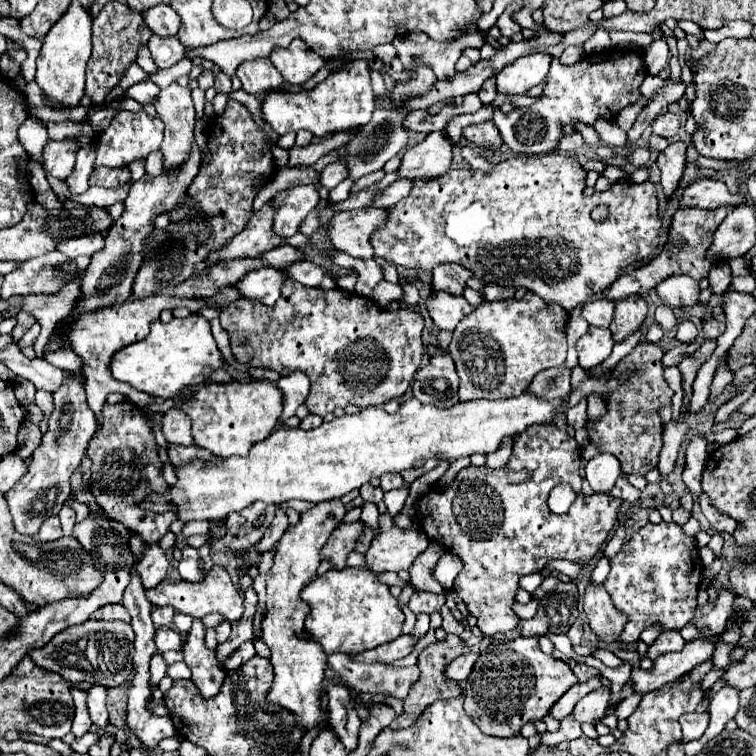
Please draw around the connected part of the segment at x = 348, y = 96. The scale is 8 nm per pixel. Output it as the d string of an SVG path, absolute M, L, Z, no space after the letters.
M356 60L344 66L340 72L334 72L324 82L320 82L314 90L302 92L270 92L268 100L262 104L264 120L278 134L286 134L290 130L308 130L314 136L326 136L344 132L356 126L364 126L372 120L372 112L376 108L376 96L370 84L370 64L368 60Z

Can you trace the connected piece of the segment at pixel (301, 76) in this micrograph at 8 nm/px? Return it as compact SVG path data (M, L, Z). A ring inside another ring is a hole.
M292 40L288 48L278 48L272 52L270 60L284 76L284 82L296 86L308 82L324 66L324 60L320 60L320 56L316 56L304 40Z

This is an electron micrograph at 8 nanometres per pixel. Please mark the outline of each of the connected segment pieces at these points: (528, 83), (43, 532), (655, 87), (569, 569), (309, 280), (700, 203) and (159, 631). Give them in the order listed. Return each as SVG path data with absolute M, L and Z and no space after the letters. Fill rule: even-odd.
M530 54L508 64L496 76L498 94L506 94L506 96L526 94L532 86L540 84L546 78L550 62L552 62L552 56Z
M50 516L50 518L44 520L44 524L42 524L40 532L38 532L38 538L44 540L44 542L62 538L62 528L60 528L60 520L58 520L58 516Z
M646 74L642 86L640 86L640 92L650 100L650 104L640 112L638 120L634 122L634 126L628 130L628 140L626 140L626 146L630 148L646 130L648 126L656 120L658 112L662 108L666 108L668 104L676 102L680 96L684 96L686 92L686 86L684 82L674 82L672 78L662 78L662 76L652 76L652 74Z
M553 560L543 569L542 575L547 577L551 575L551 571L554 569L564 575L567 575L571 579L576 579L582 570L582 566L578 562L571 562L568 560Z
M294 262L294 264L286 266L284 272L288 274L288 278L294 278L296 282L300 282L304 286L318 286L320 280L324 276L328 276L328 272L324 268L310 264L310 262Z
M716 178L696 180L682 192L682 198L680 198L682 208L694 206L694 208L704 208L704 210L712 210L712 208L720 208L720 206L728 206L728 204L738 206L746 203L747 197L740 193L731 194L728 192L726 184Z
M160 626L156 628L154 632L154 644L160 652L166 652L166 650L178 650L178 646L182 644L182 638L178 632L170 630L168 626Z

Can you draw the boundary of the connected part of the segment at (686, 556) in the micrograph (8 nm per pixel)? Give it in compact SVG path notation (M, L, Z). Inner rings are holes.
M646 524L634 532L632 538L624 542L622 550L612 558L612 570L604 582L614 606L628 616L618 642L638 642L640 632L652 624L658 624L662 632L682 630L696 614L702 578L704 566L696 550L696 538L684 534L678 524Z

